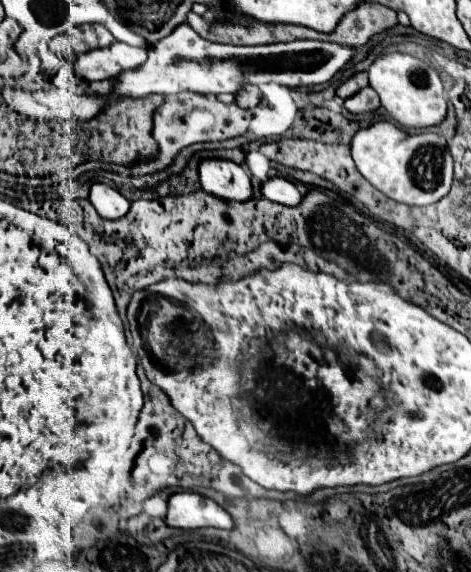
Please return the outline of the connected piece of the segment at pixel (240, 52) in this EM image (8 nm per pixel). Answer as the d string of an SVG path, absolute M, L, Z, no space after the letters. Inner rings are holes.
M187 22L181 24L175 32L159 40L149 48L147 62L137 68L137 72L125 72L117 78L117 88L113 98L119 96L147 96L153 92L159 94L177 94L191 90L197 94L221 94L237 92L243 84L263 84L277 82L289 88L325 84L337 72L341 72L355 50L351 46L319 40L293 40L285 44L265 44L265 46L233 46L233 44L215 44L203 40Z

